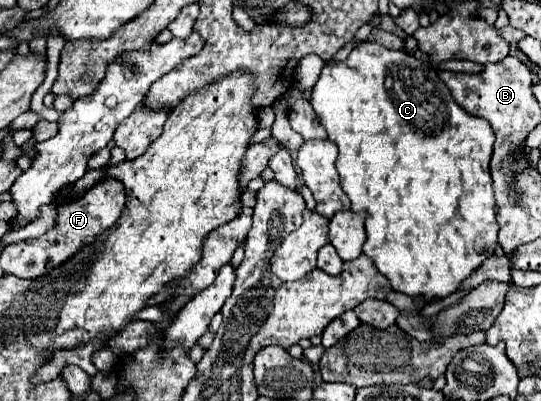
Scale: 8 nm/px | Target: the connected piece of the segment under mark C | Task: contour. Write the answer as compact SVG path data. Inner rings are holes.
M364 41L352 53L348 55L346 61L340 63L326 63L322 69L322 75L318 83L312 89L312 99L310 99L322 127L328 133L328 139L338 145L338 159L336 159L336 169L340 175L340 187L352 201L352 211L366 211L366 243L362 247L362 253L376 265L376 269L388 277L390 287L394 291L406 293L410 297L420 297L422 303L430 303L432 299L444 299L450 293L454 293L464 279L468 279L496 249L498 245L498 221L496 221L496 211L494 211L494 191L492 191L492 179L488 171L488 163L492 157L492 145L494 145L494 131L488 125L488 121L478 119L474 115L468 115L464 109L460 109L452 97L448 87L440 81L438 73L424 65L422 61L410 57L404 51L392 51L386 49L378 43Z

